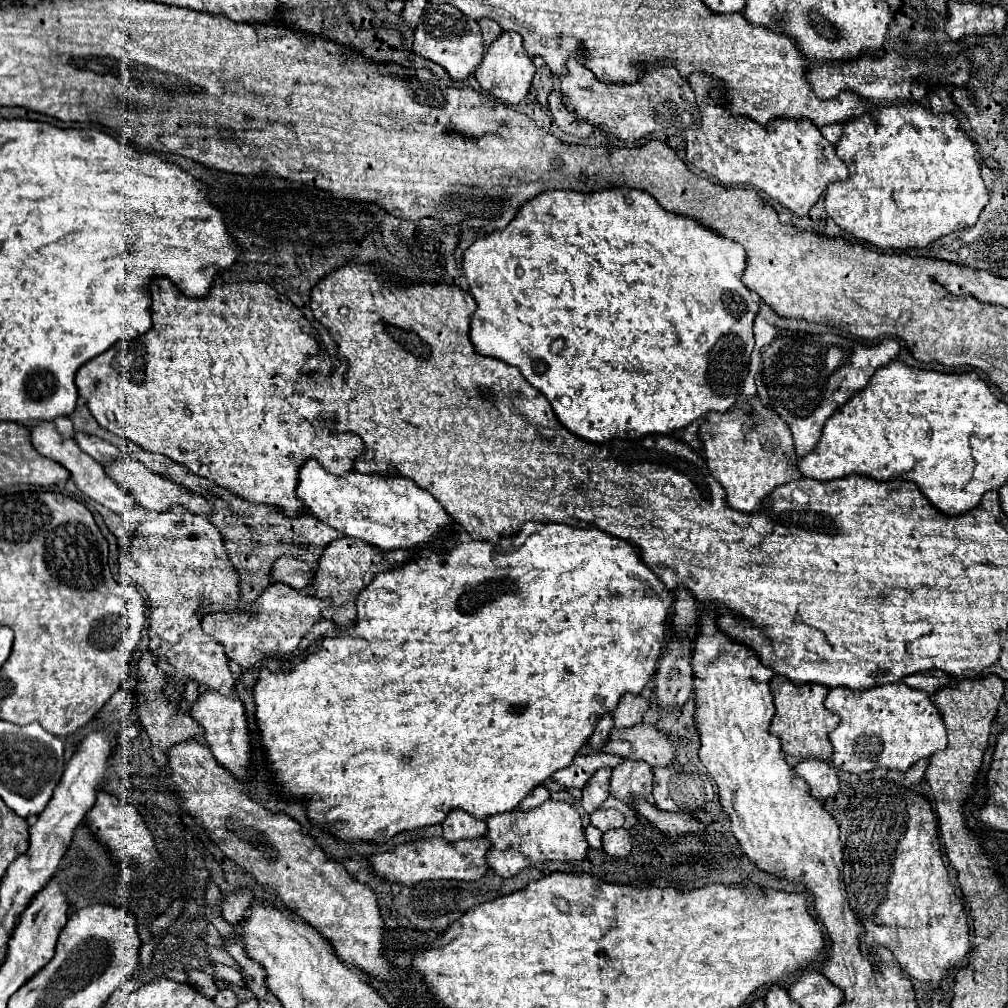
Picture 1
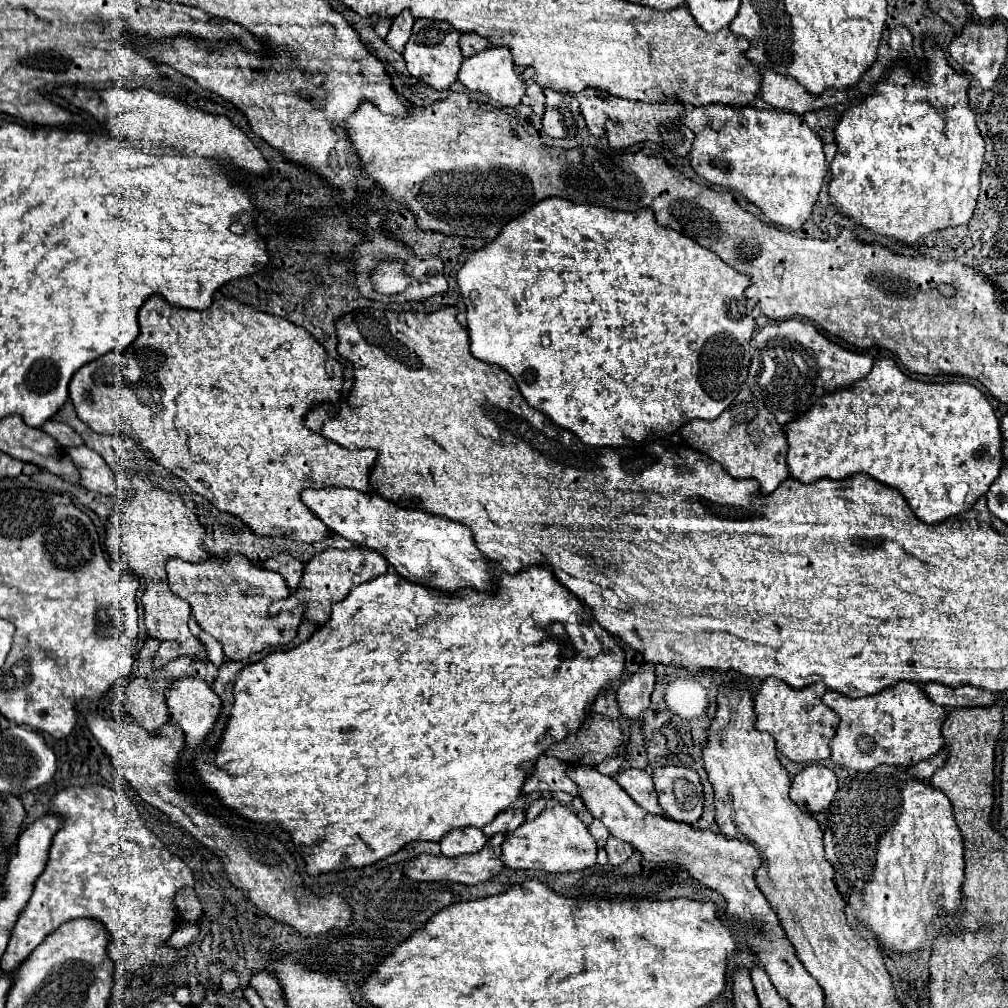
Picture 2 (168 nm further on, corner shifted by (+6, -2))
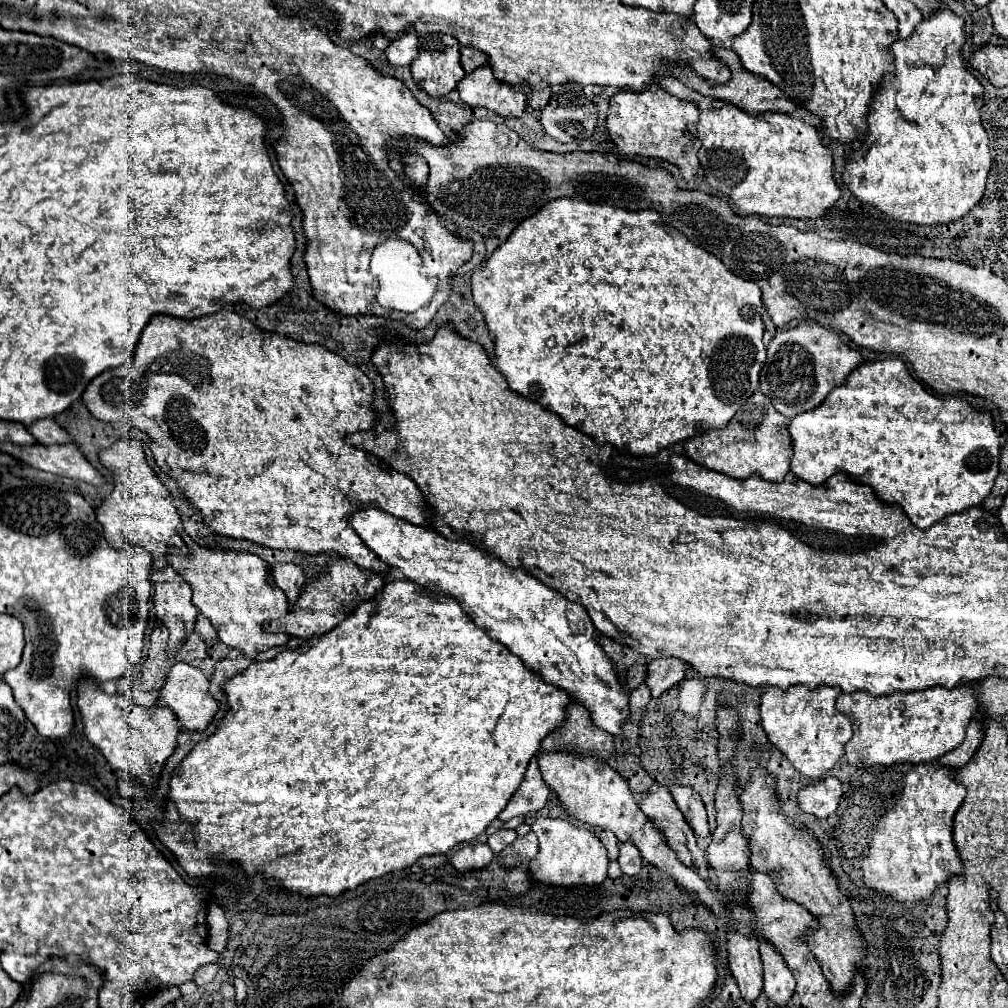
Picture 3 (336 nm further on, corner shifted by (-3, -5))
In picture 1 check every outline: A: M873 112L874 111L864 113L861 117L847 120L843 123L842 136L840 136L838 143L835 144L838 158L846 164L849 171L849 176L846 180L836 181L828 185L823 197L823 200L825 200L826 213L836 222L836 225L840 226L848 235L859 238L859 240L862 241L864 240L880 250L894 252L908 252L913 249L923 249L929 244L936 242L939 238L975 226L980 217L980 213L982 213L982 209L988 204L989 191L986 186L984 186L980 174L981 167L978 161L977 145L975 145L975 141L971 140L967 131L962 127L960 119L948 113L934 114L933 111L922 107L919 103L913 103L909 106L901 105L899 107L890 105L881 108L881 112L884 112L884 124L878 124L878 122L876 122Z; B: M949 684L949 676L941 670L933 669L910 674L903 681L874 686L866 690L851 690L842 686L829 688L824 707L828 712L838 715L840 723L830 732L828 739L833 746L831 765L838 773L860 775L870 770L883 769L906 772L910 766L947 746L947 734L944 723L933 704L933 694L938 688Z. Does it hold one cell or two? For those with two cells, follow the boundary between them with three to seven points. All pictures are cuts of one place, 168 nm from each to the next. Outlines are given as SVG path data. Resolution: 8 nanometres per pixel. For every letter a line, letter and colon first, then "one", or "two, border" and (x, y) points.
A: one
B: two, border (904, 680), (907, 685), (923, 690), (931, 698)

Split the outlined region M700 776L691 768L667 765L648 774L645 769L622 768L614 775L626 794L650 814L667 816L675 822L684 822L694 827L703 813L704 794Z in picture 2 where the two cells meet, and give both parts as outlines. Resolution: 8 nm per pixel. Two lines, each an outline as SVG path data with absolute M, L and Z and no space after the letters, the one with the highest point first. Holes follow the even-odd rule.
M667 765L653 772L654 787L665 815L694 827L703 813L700 776L691 768Z
M622 768L614 775L614 780L643 810L650 814L666 816L658 801L653 775L648 774L645 769Z

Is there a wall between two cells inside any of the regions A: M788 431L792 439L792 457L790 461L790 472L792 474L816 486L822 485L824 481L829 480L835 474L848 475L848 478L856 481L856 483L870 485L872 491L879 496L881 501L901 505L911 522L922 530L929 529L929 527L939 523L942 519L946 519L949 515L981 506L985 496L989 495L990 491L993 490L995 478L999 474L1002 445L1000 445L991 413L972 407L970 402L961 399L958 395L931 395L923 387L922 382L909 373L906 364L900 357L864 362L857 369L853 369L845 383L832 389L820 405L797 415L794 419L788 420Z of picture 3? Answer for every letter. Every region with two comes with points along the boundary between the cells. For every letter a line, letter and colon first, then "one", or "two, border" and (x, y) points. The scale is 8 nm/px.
A: one

